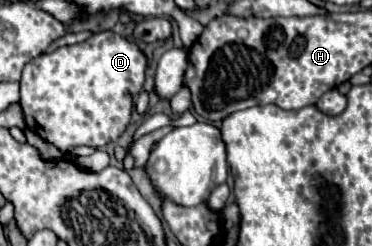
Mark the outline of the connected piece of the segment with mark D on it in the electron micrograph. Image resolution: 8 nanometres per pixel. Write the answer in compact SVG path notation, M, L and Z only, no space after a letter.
M99 31L93 33L87 41L77 45L61 47L53 53L43 53L29 61L23 69L21 77L21 109L27 121L27 127L35 131L45 141L53 143L61 151L89 145L89 147L103 147L125 131L131 121L133 111L133 97L139 95L145 83L145 69L147 57L137 47L135 41L125 39L113 31Z

